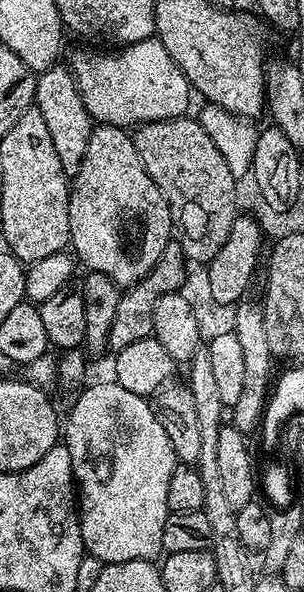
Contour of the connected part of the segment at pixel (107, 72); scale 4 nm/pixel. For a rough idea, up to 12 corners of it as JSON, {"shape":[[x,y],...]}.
{"shape":[[157,39],[68,60],[95,122],[183,116],[190,81]]}

